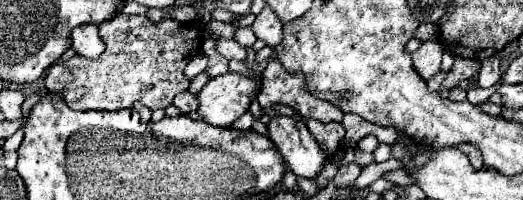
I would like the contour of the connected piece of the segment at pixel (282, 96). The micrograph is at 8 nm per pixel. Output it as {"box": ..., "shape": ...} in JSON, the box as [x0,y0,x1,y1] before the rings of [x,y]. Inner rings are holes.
{"box":[258,59,342,121],"shape":[[[270,59],[262,73],[262,87],[258,93],[258,103],[262,107],[272,107],[274,103],[290,105],[300,111],[302,117],[312,117],[318,121],[342,121],[342,111],[322,99],[316,99],[308,87],[304,75],[284,71],[278,59]]]}

